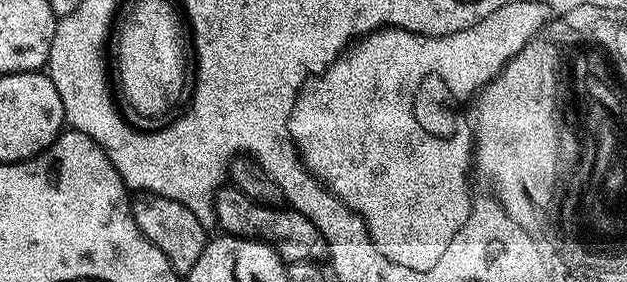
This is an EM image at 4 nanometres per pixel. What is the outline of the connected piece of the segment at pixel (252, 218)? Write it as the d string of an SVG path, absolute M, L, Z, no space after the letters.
M223 186L219 188L214 199L214 219L217 227L225 235L249 237L252 240L261 240L275 248L280 259L286 264L292 262L312 262L317 264L325 261L330 255L328 242L324 234L304 214L293 210L285 210L268 204L255 204L242 193L239 188Z

